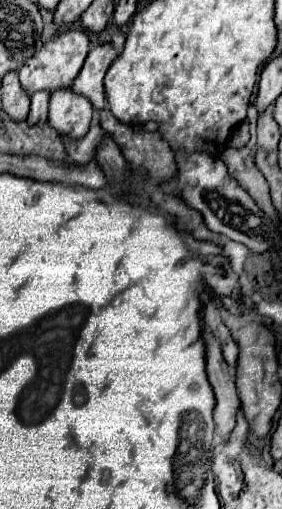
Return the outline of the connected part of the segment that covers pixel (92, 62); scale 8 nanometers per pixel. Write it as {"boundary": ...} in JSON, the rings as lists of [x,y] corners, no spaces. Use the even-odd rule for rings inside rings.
{"boundary":[[[99,44],[89,50],[87,60],[79,72],[79,76],[73,80],[73,92],[89,98],[95,110],[101,110],[105,106],[105,88],[103,78],[111,62],[115,60],[117,52],[111,44]]]}

